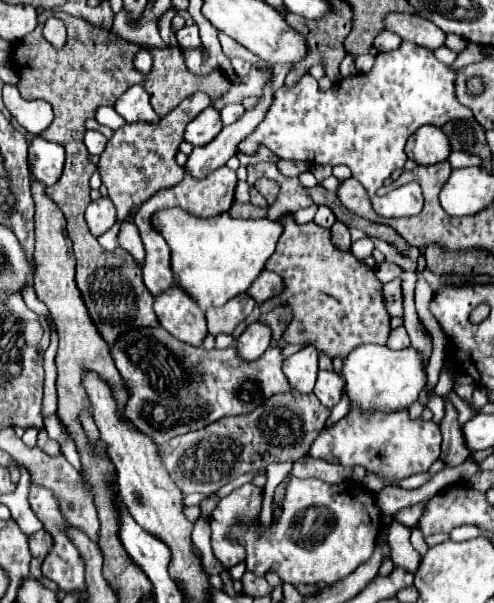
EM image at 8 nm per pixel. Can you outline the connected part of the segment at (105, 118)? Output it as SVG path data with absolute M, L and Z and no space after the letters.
M101 107L101 109L97 109L97 123L107 125L107 127L111 127L113 131L117 131L119 127L125 125L123 119L117 117L117 111L115 111L113 107Z

